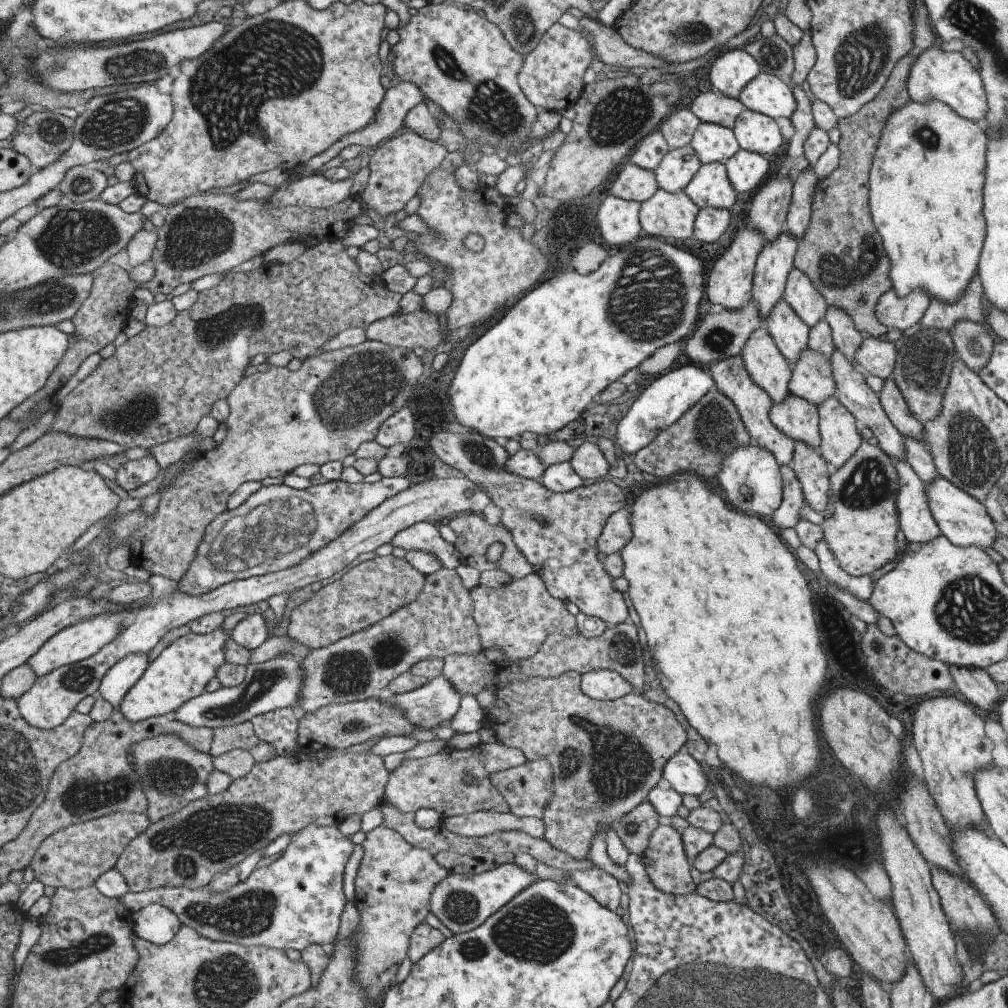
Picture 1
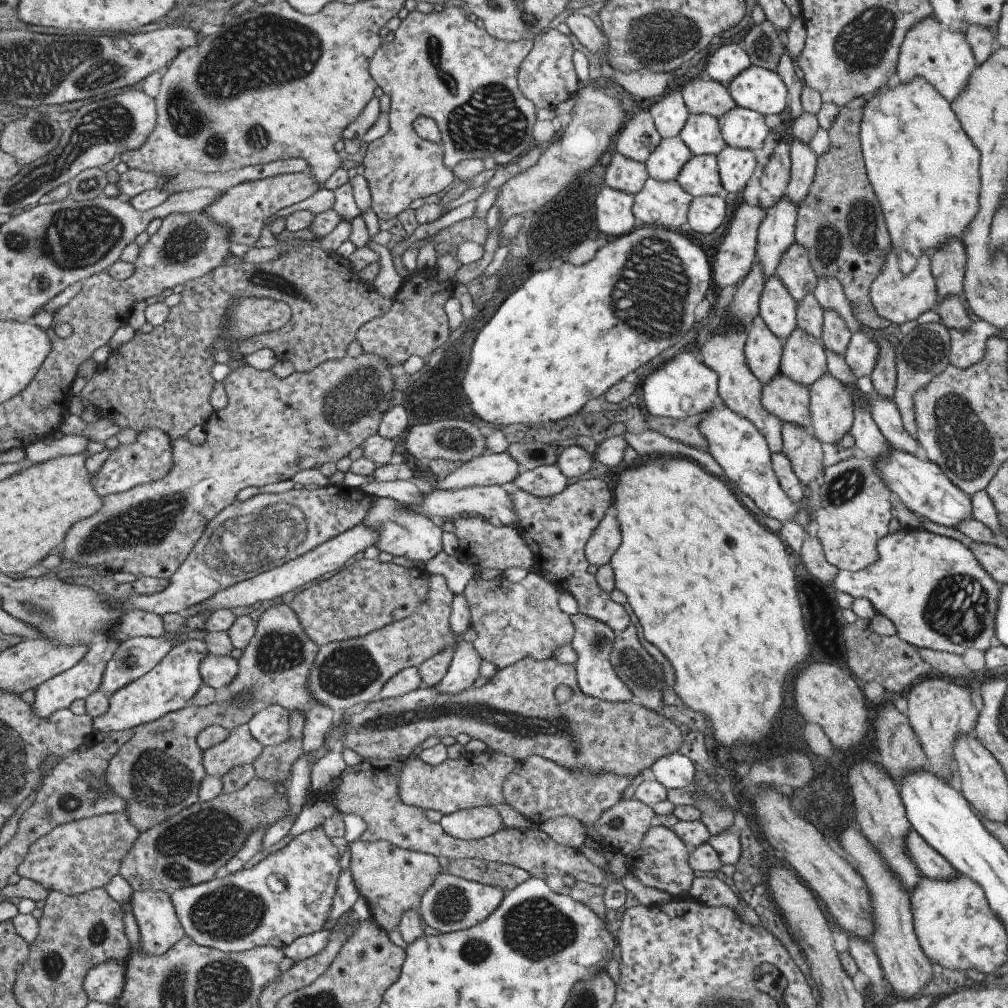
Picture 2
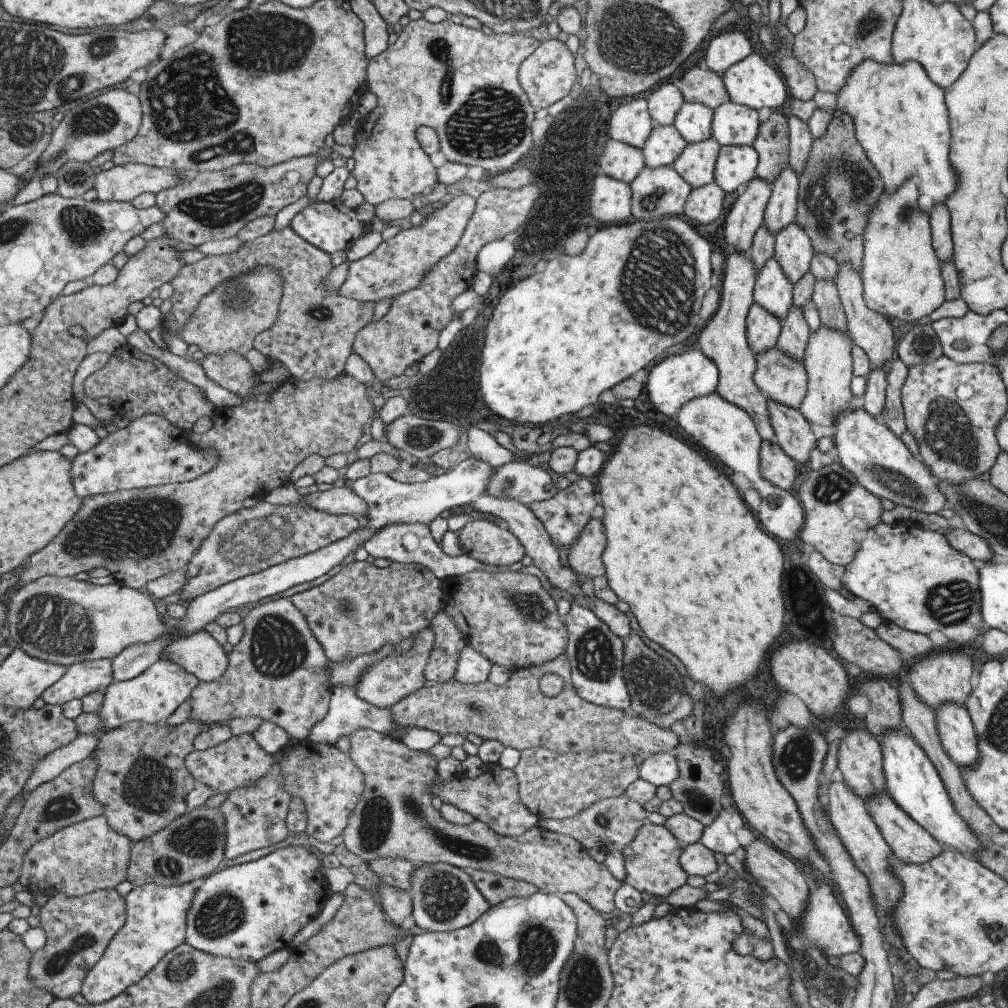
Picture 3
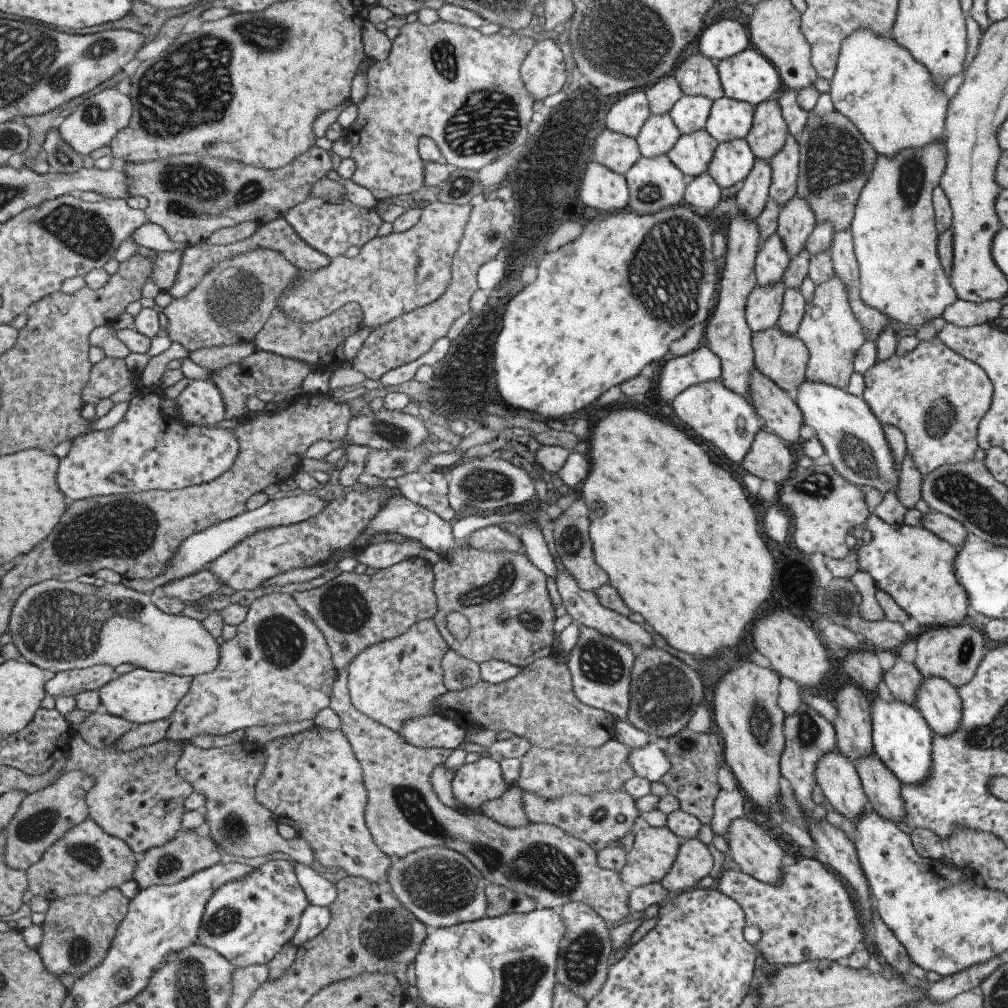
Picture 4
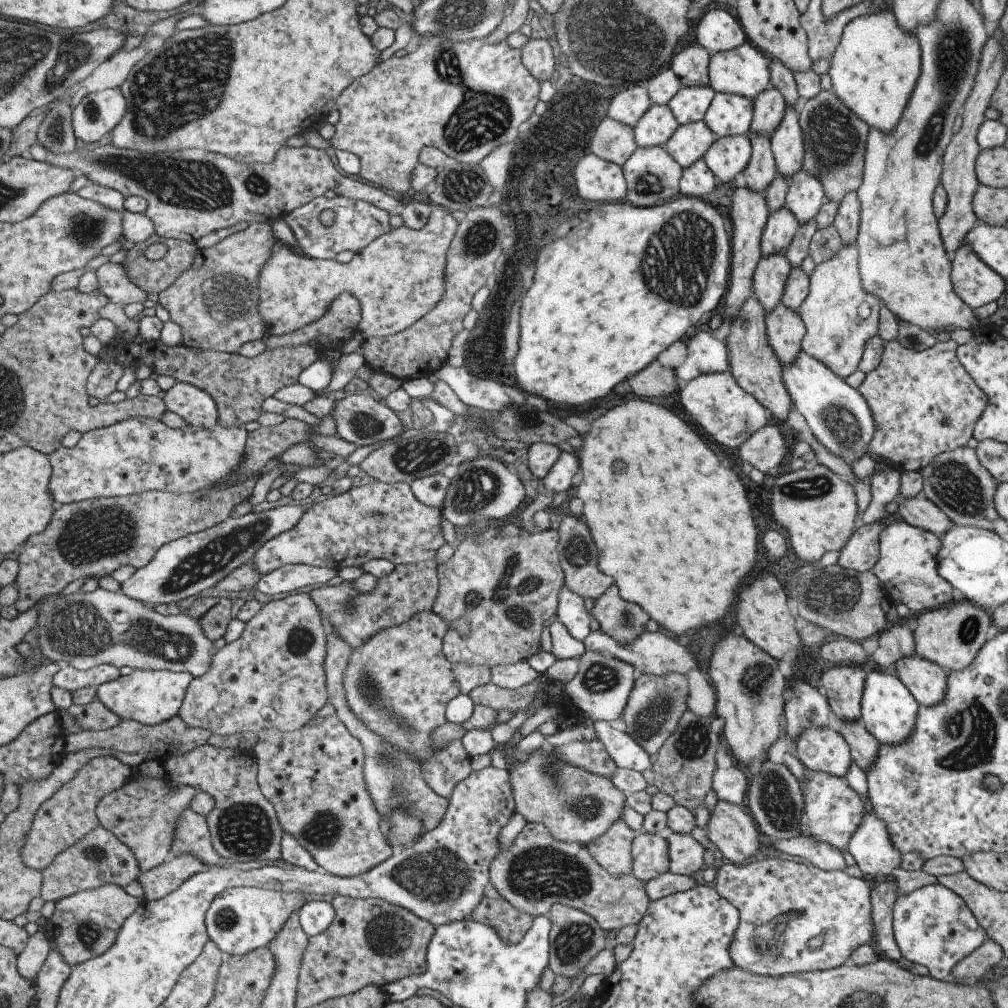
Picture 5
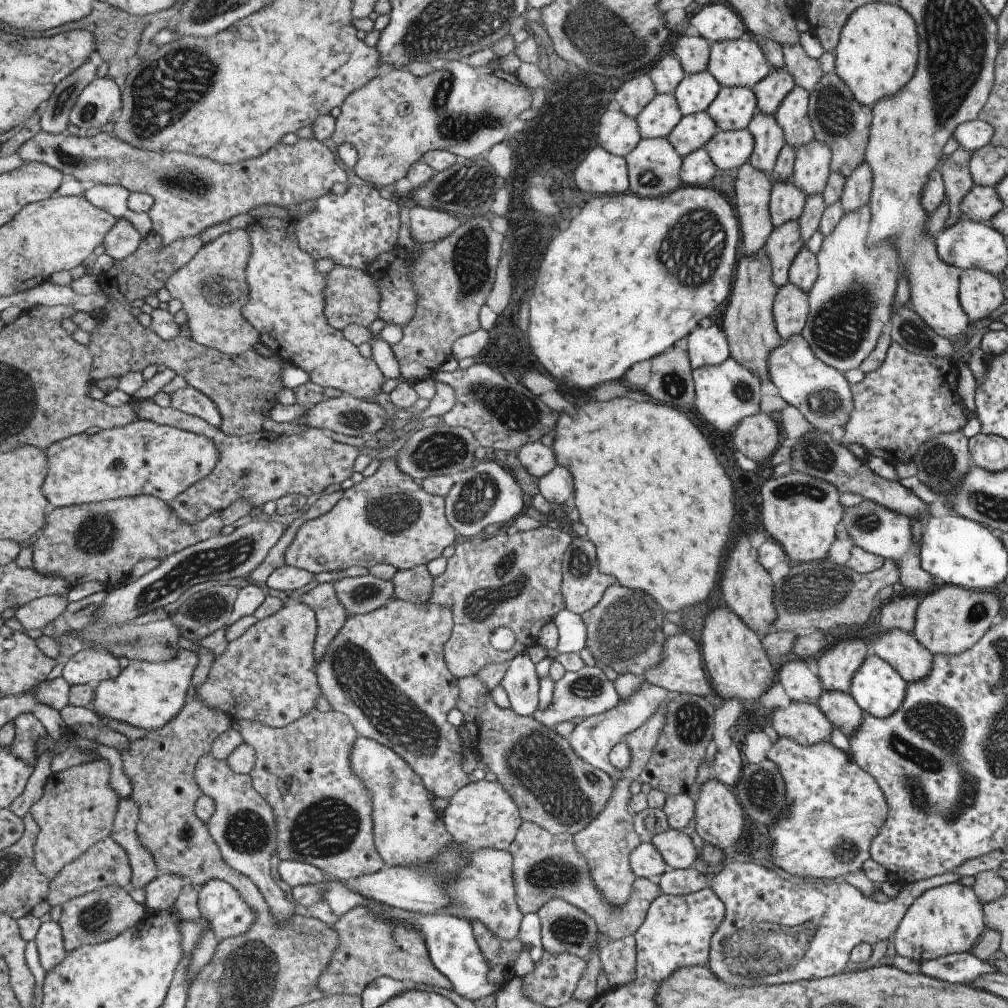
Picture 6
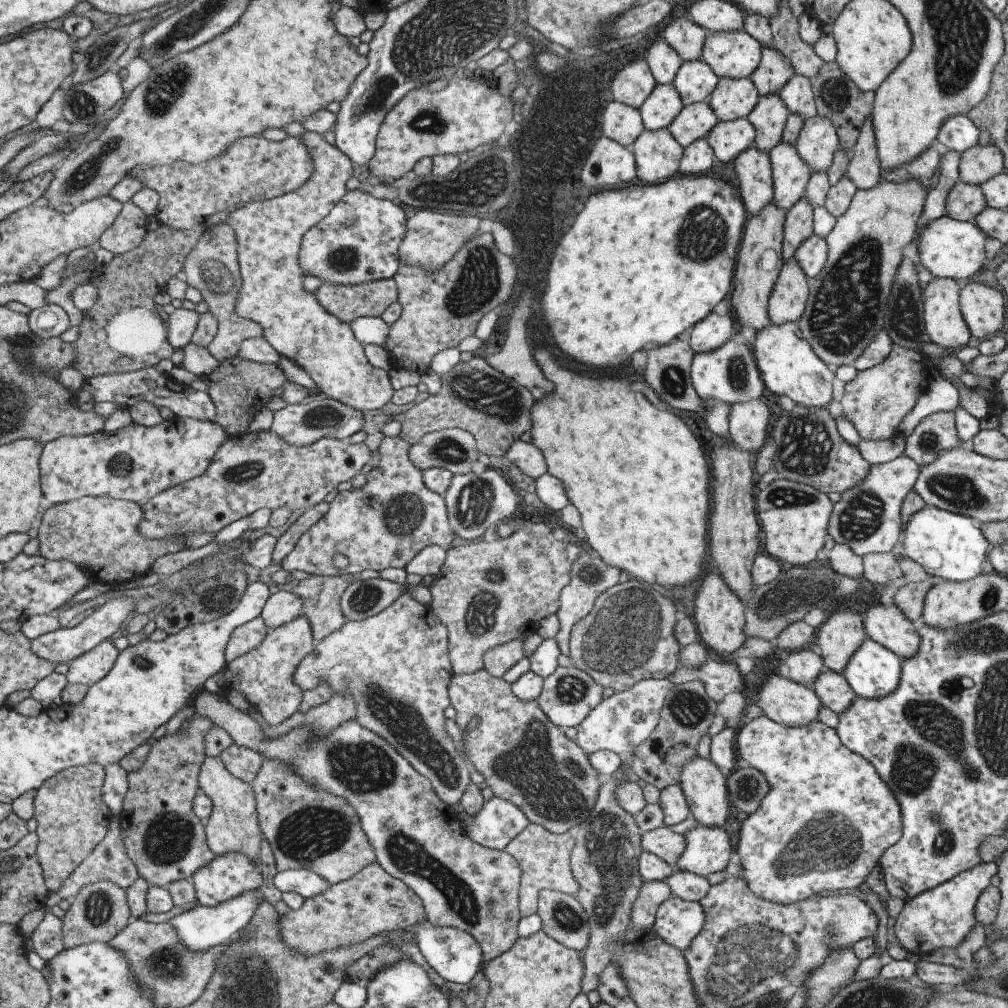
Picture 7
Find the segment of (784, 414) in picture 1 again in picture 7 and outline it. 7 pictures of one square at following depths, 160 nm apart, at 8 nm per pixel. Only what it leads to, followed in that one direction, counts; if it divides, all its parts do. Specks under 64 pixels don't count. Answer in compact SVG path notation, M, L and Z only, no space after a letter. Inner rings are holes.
M794 256L782 262L766 304L771 324L795 323L799 320L806 303L806 279Z

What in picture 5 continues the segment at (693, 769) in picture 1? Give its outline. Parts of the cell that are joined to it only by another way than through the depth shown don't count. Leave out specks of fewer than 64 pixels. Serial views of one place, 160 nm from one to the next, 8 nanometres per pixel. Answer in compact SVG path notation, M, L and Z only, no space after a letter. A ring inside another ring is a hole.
M595 721L593 724L596 739L598 739L609 758L615 762L618 769L627 769L637 773L651 766L650 757L626 733L619 732L606 721Z

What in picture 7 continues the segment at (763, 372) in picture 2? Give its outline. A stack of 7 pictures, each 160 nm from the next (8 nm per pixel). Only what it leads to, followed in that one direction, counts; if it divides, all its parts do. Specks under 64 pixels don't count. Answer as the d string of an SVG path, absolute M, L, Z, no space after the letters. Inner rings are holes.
M805 196L785 213L782 226L782 260L794 256L795 249L812 233L812 206Z

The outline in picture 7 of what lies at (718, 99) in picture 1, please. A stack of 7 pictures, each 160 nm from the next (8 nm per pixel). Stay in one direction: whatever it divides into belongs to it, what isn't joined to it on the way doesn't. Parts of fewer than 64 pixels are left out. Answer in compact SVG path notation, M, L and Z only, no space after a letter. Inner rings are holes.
M689 17L675 18L661 31L663 40L679 55L682 61L699 59L704 38L709 32Z

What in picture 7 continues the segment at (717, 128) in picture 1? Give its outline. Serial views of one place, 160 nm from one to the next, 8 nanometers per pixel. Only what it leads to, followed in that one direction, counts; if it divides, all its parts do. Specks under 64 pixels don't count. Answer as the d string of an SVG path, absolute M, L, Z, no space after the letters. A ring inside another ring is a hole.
M699 59L682 61L672 80L683 105L707 101L717 84L718 76Z

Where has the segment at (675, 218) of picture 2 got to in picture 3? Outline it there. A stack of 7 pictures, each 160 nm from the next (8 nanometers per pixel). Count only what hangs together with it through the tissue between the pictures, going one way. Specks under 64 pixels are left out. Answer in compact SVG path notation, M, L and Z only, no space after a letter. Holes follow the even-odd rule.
M671 165L657 168L643 167L629 183L631 189L630 214L637 220L653 220L667 215L682 216L683 205L690 186L673 170Z

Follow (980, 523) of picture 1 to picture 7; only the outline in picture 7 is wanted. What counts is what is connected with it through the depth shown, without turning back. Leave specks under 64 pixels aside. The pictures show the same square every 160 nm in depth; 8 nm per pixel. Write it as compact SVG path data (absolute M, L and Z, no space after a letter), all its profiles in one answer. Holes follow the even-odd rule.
M769 322L754 334L752 356L764 388L778 396L788 396L804 407L827 406L833 390L833 369L827 366L808 346L795 322L774 325Z

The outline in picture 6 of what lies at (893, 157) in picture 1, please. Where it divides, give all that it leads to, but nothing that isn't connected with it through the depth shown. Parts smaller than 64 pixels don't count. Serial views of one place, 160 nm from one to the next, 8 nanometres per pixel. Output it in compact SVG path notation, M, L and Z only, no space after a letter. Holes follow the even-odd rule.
M872 2L858 6L845 19L834 48L834 71L847 85L853 98L865 106L872 106L879 98L892 95L911 78L918 59L918 36L914 20L894 3Z

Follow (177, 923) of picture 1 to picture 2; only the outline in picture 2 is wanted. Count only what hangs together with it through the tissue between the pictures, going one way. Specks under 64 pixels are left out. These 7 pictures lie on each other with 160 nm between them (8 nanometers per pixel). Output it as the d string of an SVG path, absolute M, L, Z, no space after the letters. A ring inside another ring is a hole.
M155 889L134 891L132 911L140 930L140 946L147 955L162 955L186 937L172 896Z

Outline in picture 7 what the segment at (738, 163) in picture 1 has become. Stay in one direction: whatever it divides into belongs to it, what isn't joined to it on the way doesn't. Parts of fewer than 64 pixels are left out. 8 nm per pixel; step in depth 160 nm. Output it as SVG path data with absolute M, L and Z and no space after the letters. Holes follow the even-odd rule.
M745 118L717 121L705 136L717 160L733 161L743 150L754 144L753 125Z

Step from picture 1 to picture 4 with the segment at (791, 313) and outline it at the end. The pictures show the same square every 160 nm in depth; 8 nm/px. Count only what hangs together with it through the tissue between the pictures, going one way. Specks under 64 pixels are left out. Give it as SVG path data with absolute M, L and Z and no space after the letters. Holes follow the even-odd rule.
M776 232L764 238L754 258L756 284L765 286L781 281L788 259L785 247Z

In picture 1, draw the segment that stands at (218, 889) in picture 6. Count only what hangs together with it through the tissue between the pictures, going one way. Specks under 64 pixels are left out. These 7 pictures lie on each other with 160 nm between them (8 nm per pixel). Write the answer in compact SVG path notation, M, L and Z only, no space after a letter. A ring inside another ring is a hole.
M309 825L291 836L291 841L282 855L269 865L253 870L248 879L226 891L185 887L159 887L159 890L134 893L129 891L121 900L123 906L133 912L139 912L151 903L163 903L175 911L186 927L192 928L205 938L220 943L237 943L240 945L275 947L287 951L293 949L301 952L311 944L324 945L329 948L338 934L341 912L347 903L342 891L342 874L345 863L355 845L349 836L339 833L336 825L323 827Z

